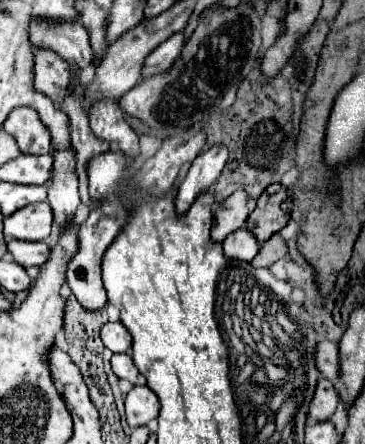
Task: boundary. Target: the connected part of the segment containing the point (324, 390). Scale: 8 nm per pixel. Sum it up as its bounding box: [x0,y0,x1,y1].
[308,379,340,421]

